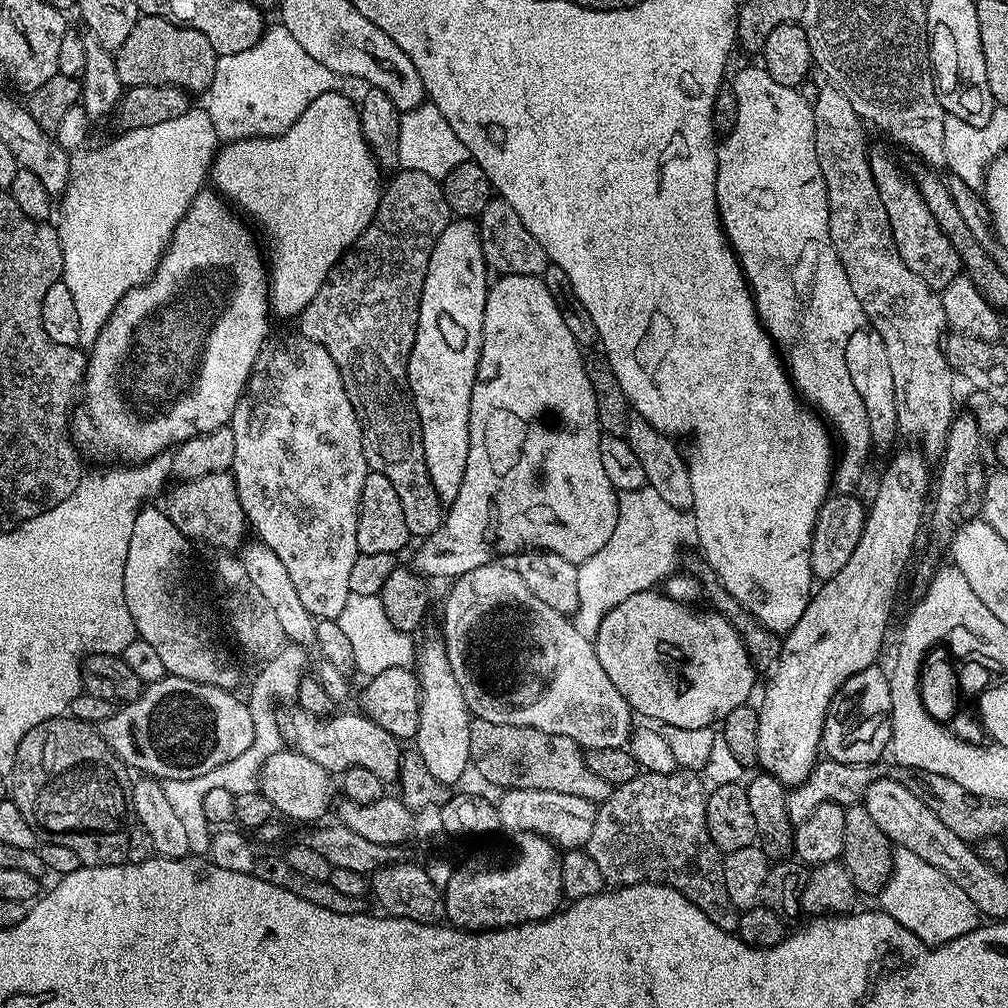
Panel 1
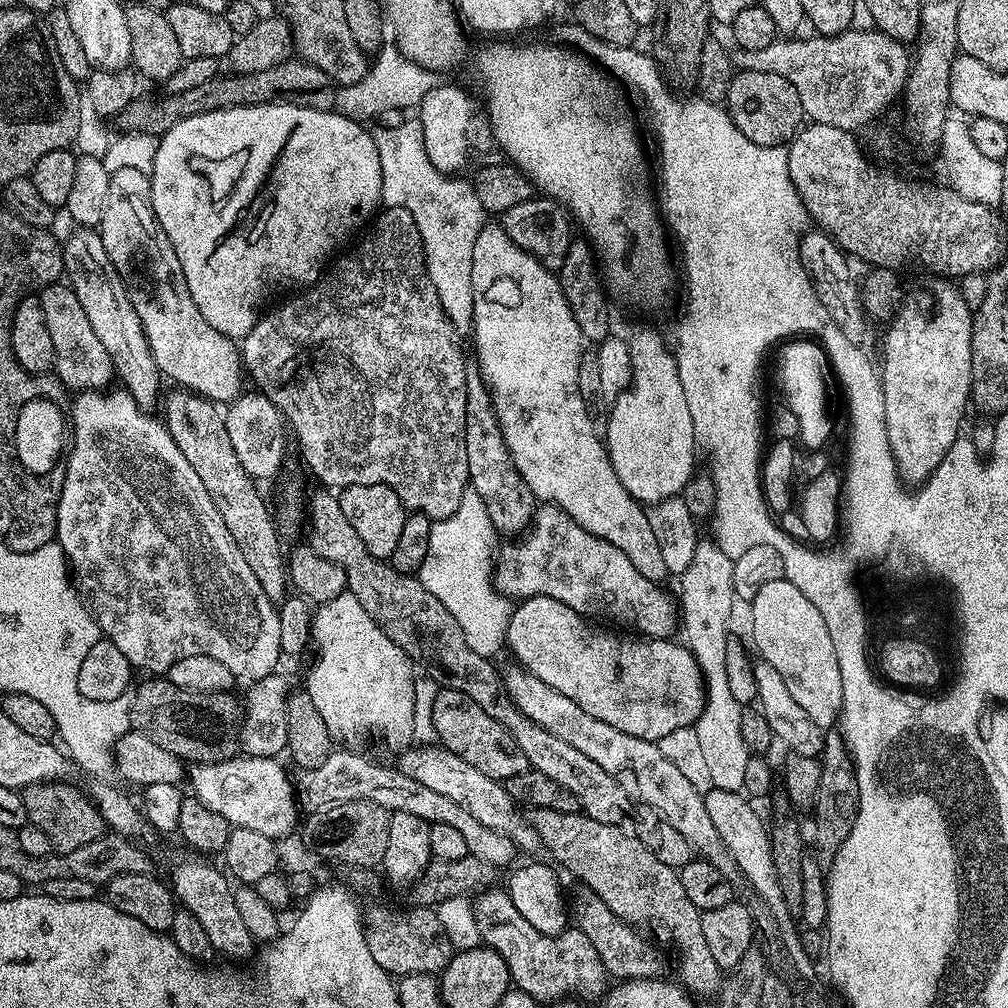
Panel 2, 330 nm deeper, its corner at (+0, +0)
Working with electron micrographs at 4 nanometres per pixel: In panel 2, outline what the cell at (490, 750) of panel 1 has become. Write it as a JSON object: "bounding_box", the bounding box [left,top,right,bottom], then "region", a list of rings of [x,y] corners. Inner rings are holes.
{"bounding_box":[526,808,722,997],"region":[[[533,808],[527,813],[526,819],[537,831],[543,851],[548,851],[570,875],[582,880],[584,886],[602,902],[606,902],[608,909],[621,922],[628,926],[633,924],[636,928],[649,928],[660,940],[672,940],[676,947],[676,972],[680,975],[678,980],[689,993],[700,997],[719,989],[722,976],[710,954],[710,946],[706,946],[706,938],[702,938],[701,911],[694,906],[694,902],[690,902],[690,898],[686,898],[686,890],[682,890],[677,869],[660,862],[638,838],[623,833],[618,826],[596,822],[582,811],[559,812],[549,808]]]}

